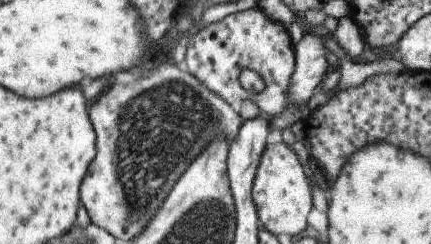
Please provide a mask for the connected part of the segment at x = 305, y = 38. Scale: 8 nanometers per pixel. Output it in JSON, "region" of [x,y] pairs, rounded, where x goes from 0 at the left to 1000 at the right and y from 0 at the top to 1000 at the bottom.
{"region":[[[731,135],[703,143],[682,189],[682,287],[673,307],[668,430],[643,475],[619,480],[626,496],[626,537],[652,537],[671,508],[694,496],[696,439],[712,426],[768,283],[759,266],[763,213],[749,180],[749,156]]]}

